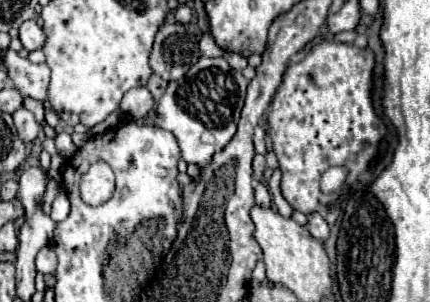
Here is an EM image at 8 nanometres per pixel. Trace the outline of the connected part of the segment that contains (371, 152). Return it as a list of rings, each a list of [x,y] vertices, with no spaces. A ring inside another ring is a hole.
[[[322,41],[318,43],[300,63],[290,65],[282,79],[282,89],[278,89],[276,97],[268,109],[268,127],[270,127],[270,141],[274,153],[278,157],[278,165],[282,171],[280,189],[284,199],[290,203],[292,209],[310,215],[320,213],[328,225],[334,225],[340,211],[326,211],[326,205],[338,203],[338,193],[322,193],[320,191],[320,177],[330,167],[346,167],[348,179],[346,183],[354,183],[360,173],[368,169],[372,159],[378,153],[378,145],[384,137],[384,121],[376,115],[374,107],[374,51],[372,49],[358,49],[352,43],[336,43],[336,41]]]

